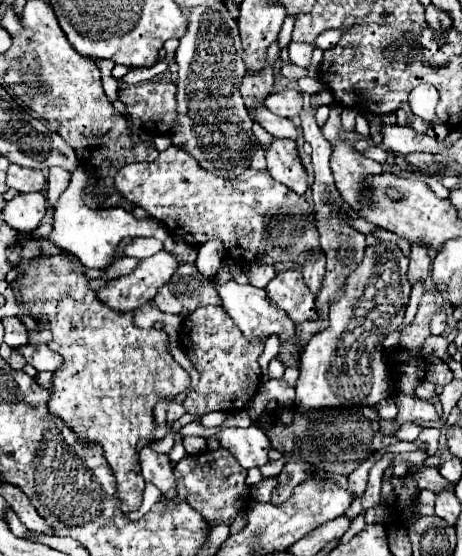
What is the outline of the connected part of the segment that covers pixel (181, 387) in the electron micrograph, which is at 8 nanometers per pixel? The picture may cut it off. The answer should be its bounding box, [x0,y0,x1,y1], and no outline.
[16,238,190,512]

